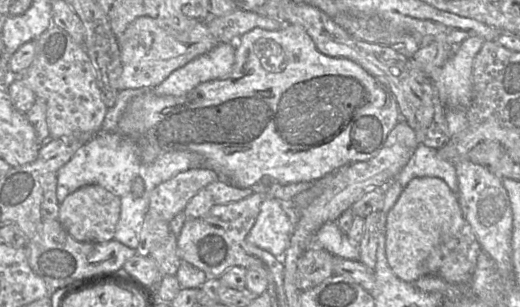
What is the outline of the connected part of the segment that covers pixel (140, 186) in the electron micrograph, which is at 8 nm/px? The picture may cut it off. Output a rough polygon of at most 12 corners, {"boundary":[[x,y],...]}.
{"boundary":[[99,132],[57,171],[57,199],[98,185],[120,199],[114,240],[136,250],[153,189],[202,157],[144,163]]}

